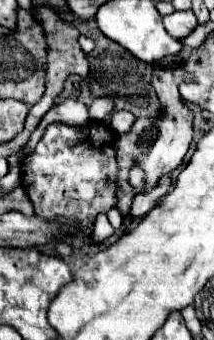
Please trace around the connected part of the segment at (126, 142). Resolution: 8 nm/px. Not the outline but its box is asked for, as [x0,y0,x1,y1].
[117,67,193,227]

